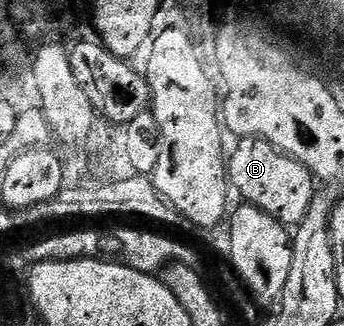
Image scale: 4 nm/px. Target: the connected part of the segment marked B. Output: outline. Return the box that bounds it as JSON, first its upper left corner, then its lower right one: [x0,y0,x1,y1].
[228,138,316,226]

